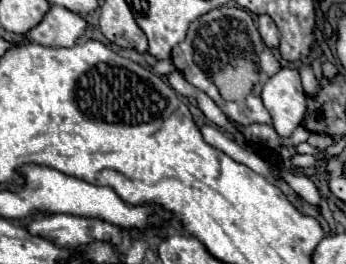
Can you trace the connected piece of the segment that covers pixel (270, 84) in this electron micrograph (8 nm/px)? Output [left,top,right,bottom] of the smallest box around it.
[261,67,307,137]

